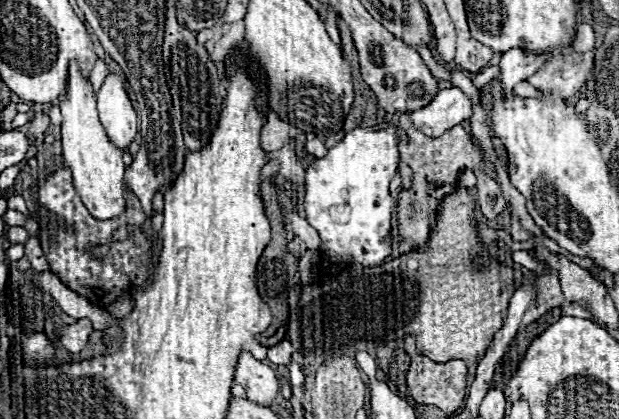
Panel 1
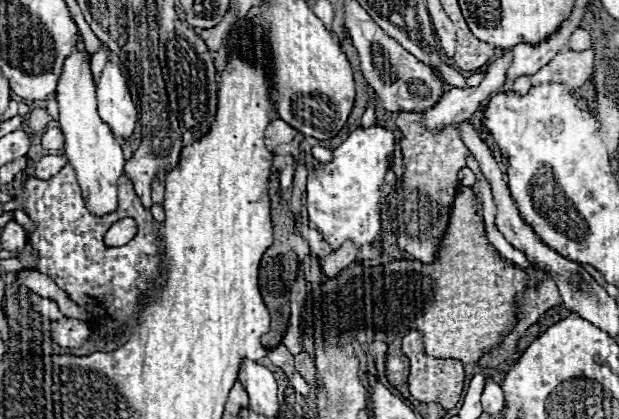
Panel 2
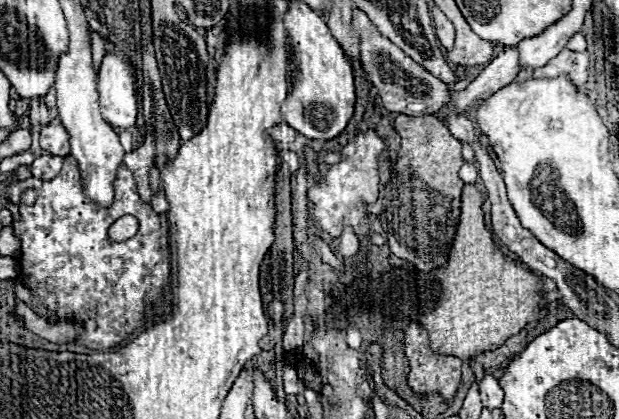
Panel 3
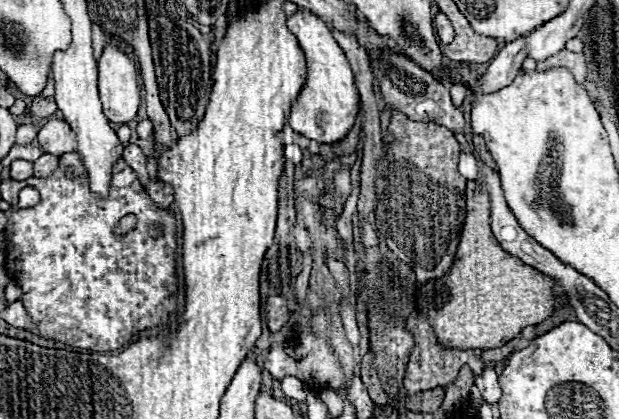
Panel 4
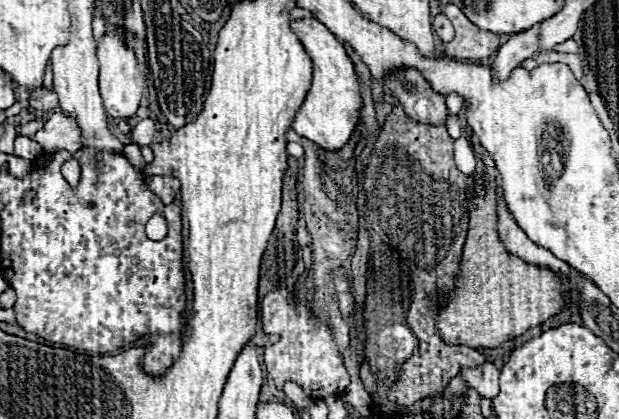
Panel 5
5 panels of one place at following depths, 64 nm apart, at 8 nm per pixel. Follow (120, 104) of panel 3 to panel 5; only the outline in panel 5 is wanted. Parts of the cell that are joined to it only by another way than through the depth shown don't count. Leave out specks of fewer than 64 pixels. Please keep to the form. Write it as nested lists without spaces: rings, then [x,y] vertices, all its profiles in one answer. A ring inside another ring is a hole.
[[[106,32],[98,42],[98,60],[100,60],[100,94],[104,98],[104,108],[112,118],[128,118],[134,116],[142,90],[144,90],[144,74],[138,66],[134,50],[114,32]]]

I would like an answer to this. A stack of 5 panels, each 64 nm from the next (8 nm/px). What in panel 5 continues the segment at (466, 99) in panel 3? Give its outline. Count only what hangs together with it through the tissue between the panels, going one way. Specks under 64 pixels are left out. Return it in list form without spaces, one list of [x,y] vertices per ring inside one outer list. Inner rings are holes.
[[[534,24],[532,28],[510,36],[508,42],[500,46],[498,56],[494,60],[496,78],[506,80],[506,76],[510,76],[510,72],[516,66],[520,66],[522,60],[532,58],[538,50],[538,42],[540,42],[540,24]]]

